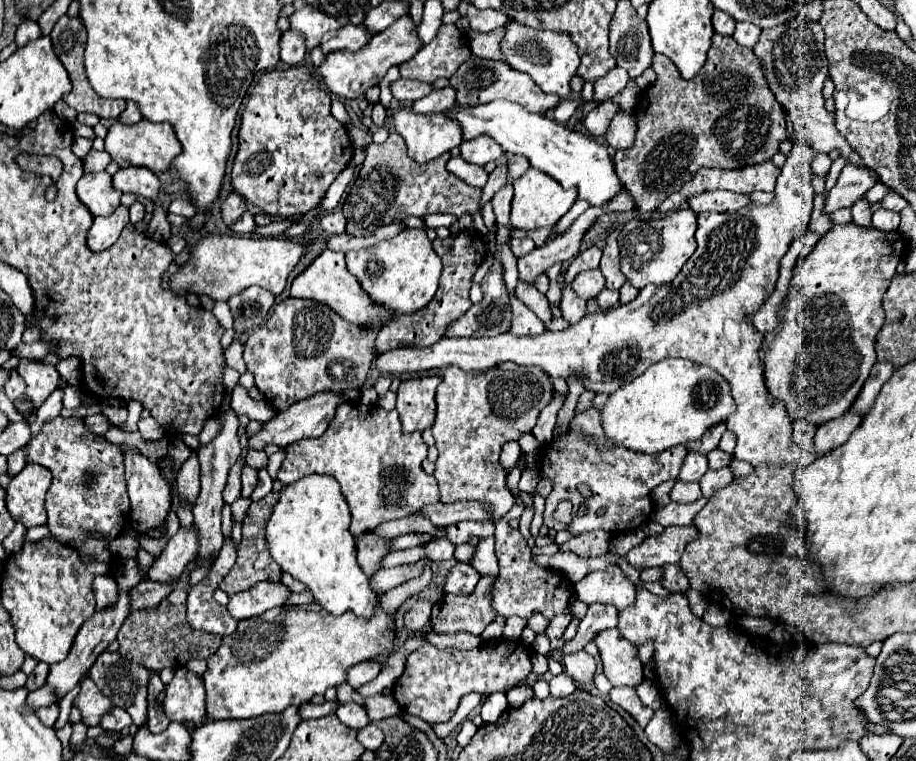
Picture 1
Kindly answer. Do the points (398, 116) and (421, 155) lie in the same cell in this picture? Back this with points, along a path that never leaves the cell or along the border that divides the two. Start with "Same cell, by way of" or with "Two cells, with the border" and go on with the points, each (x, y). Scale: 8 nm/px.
Same cell, by way of (408, 133)

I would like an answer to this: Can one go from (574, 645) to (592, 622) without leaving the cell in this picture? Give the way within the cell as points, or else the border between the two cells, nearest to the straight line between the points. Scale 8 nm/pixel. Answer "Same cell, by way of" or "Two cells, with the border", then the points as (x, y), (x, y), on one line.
Same cell, by way of (584, 625)

